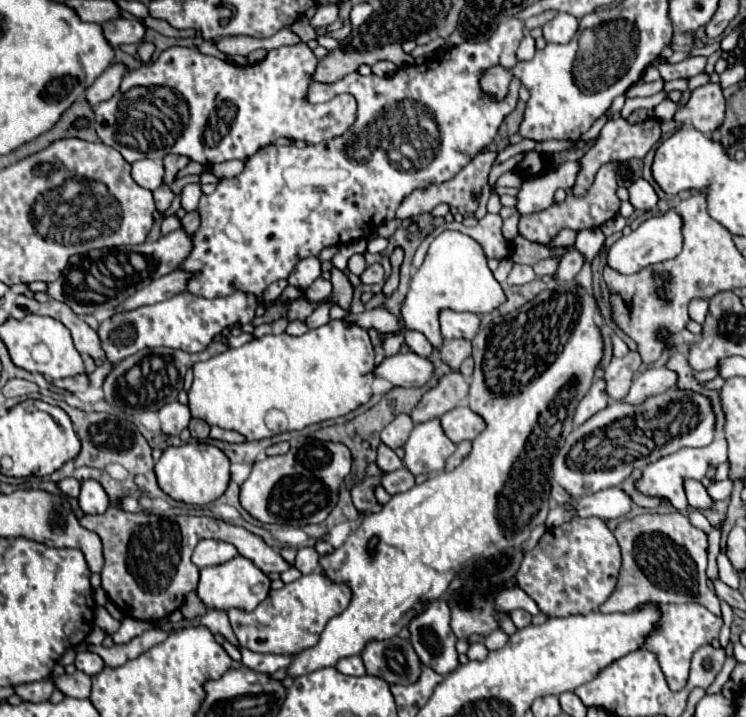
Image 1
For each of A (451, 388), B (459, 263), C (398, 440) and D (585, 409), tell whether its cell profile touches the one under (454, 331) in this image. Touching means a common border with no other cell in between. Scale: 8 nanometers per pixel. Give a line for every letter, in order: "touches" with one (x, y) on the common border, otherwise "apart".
A: apart
B: touches (452, 310)
C: apart
D: apart

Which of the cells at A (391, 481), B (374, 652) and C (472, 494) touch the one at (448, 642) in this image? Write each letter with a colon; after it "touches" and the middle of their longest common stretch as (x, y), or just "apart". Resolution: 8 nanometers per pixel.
A: apart
B: touches (414, 651)
C: touches (421, 608)

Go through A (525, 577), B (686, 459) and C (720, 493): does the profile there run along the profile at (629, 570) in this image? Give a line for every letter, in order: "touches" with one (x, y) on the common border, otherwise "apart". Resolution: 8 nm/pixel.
A: touches (620, 567)
B: touches (678, 510)
C: apart

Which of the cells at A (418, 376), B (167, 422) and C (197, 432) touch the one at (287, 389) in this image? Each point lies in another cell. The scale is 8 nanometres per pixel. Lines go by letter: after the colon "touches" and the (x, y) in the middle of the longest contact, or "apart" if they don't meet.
A: touches (371, 371)
B: touches (190, 411)
C: touches (202, 420)

